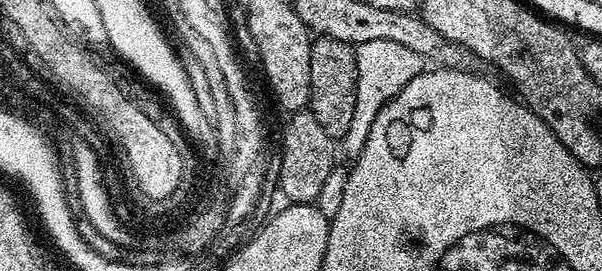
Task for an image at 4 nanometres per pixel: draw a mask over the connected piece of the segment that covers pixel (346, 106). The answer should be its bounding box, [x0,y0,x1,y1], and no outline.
[309,36,357,140]

